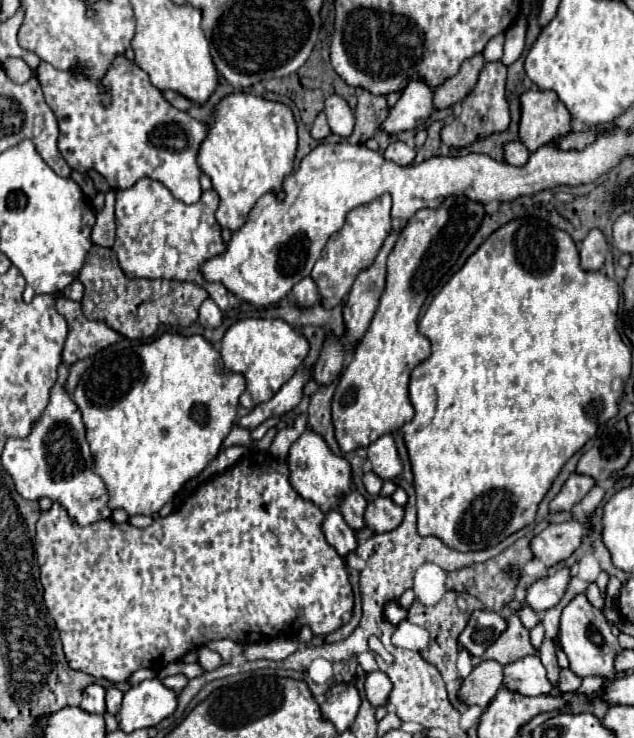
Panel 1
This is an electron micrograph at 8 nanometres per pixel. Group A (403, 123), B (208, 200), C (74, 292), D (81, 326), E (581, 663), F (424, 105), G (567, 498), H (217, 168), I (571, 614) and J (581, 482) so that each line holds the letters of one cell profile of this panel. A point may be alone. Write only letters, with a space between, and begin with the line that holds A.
A F
B
C
D
E I
G J
H

